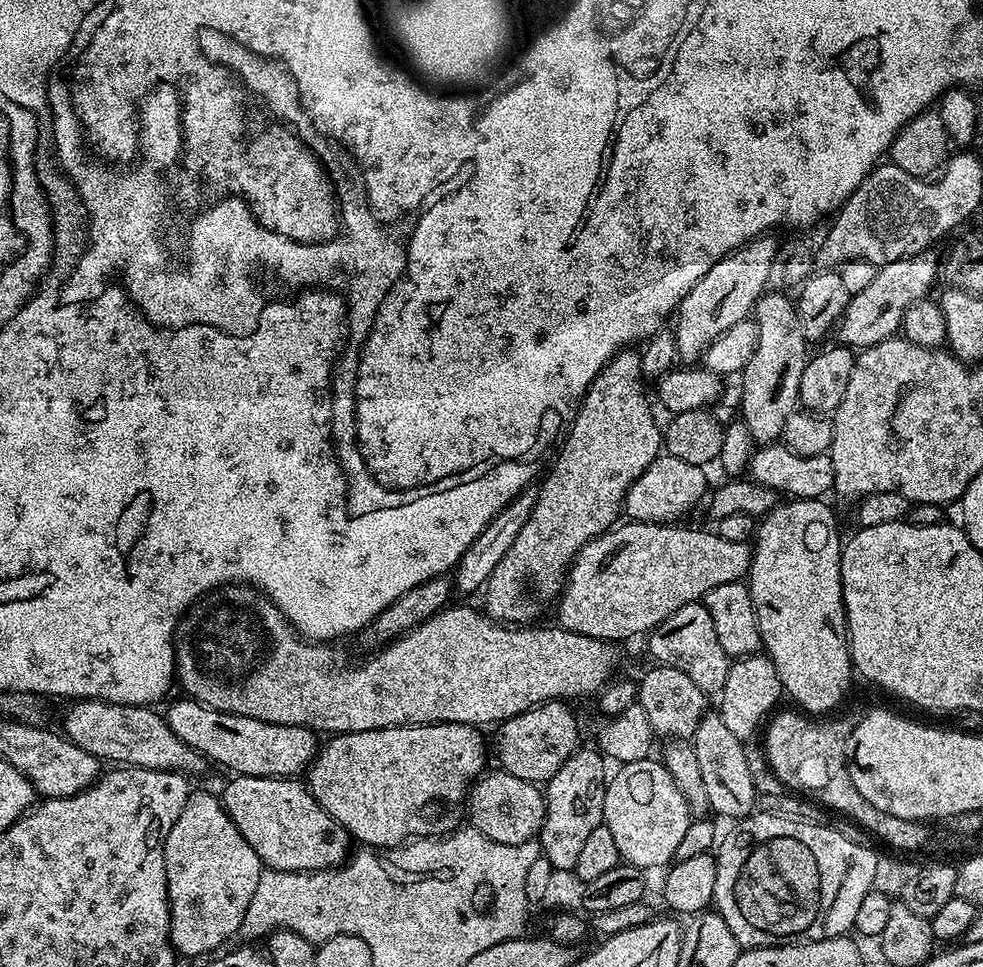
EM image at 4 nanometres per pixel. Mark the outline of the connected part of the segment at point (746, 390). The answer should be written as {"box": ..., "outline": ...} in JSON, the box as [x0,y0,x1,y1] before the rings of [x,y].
{"box":[738,291,810,446],"outline":[[[765,291],[756,302],[754,319],[758,326],[758,346],[754,346],[754,354],[750,354],[750,362],[746,362],[739,377],[738,412],[753,441],[763,446],[775,444],[783,437],[786,418],[797,411],[802,370],[808,362],[810,344],[804,338],[793,297],[783,291]]]}

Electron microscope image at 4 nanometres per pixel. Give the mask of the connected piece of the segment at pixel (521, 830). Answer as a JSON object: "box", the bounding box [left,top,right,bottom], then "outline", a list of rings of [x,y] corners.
{"box":[466,770,547,844],"outline":[[[503,770],[489,771],[473,783],[466,801],[466,816],[471,827],[486,838],[503,844],[521,844],[536,840],[547,814],[545,793],[530,780],[514,778]]]}

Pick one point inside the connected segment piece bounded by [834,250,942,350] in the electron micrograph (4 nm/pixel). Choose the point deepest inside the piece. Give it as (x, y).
(874, 314)

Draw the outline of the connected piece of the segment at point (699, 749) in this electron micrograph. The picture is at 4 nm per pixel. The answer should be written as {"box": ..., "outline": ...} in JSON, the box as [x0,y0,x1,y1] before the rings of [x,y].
{"box":[690,714,758,822],"outline":[[[706,714],[702,722],[698,722],[698,730],[691,736],[690,743],[694,754],[698,754],[698,767],[706,786],[706,798],[710,798],[711,811],[729,816],[732,822],[752,815],[758,804],[758,793],[754,778],[750,778],[750,766],[746,766],[745,741],[734,738],[718,714]]]}

